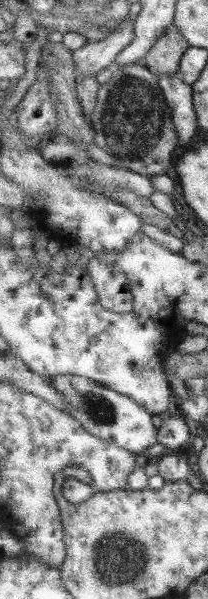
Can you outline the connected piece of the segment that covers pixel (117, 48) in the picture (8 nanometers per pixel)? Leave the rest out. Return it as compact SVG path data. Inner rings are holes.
M123 20L109 35L96 43L88 43L72 56L78 74L94 75L102 69L112 69L118 56L135 38L135 22Z

